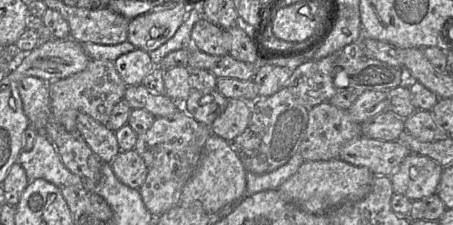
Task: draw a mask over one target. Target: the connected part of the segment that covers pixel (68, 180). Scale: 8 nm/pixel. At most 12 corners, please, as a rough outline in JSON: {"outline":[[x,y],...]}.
{"outline":[[38,132],[17,162],[29,183],[83,187],[55,146]]}

